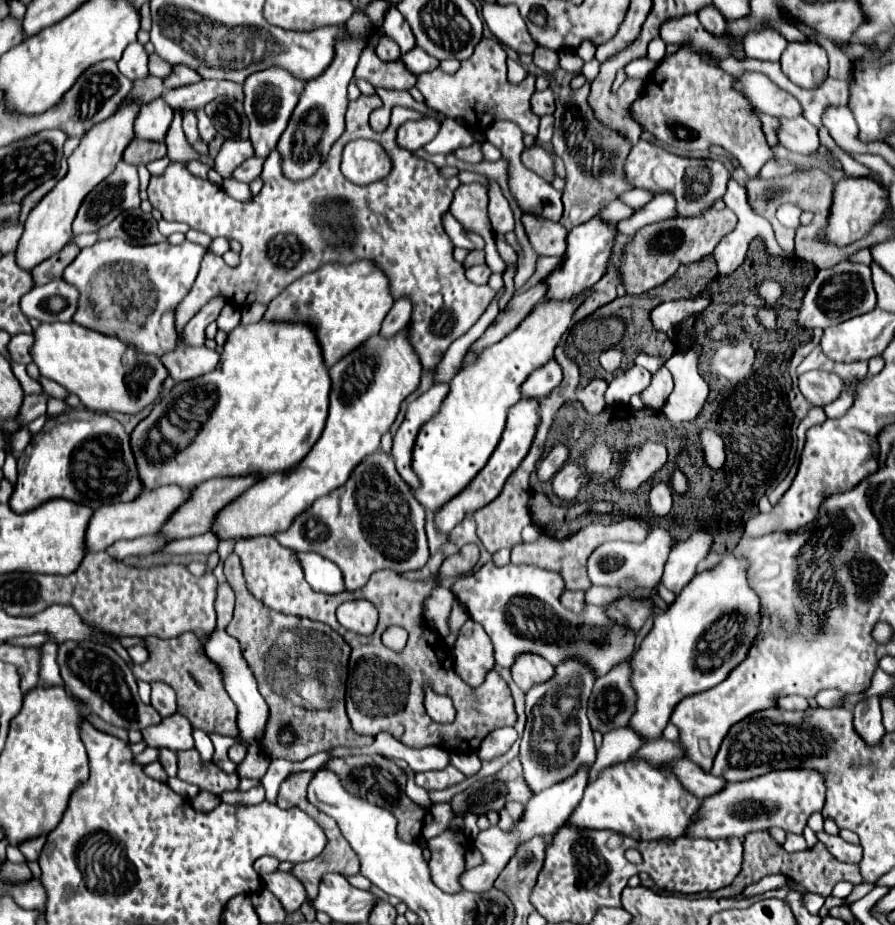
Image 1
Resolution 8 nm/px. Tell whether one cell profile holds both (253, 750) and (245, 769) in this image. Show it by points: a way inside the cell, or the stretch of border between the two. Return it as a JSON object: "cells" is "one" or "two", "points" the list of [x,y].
{"cells":"one","points":[[251,760]]}

